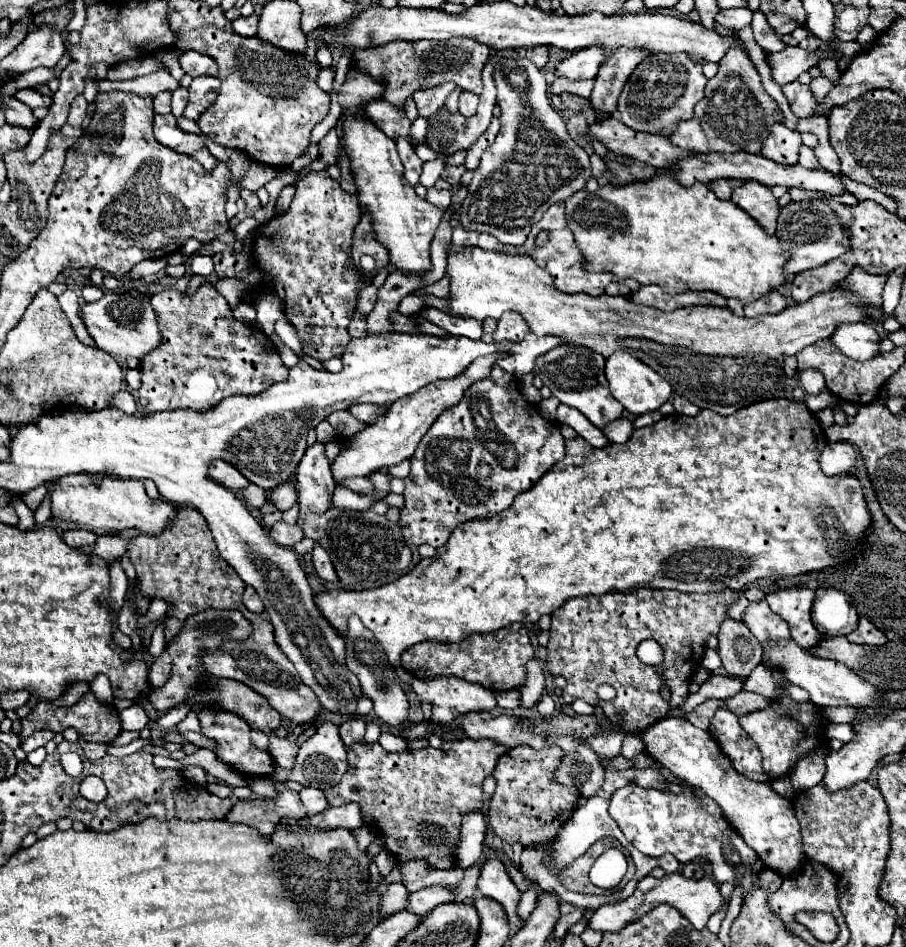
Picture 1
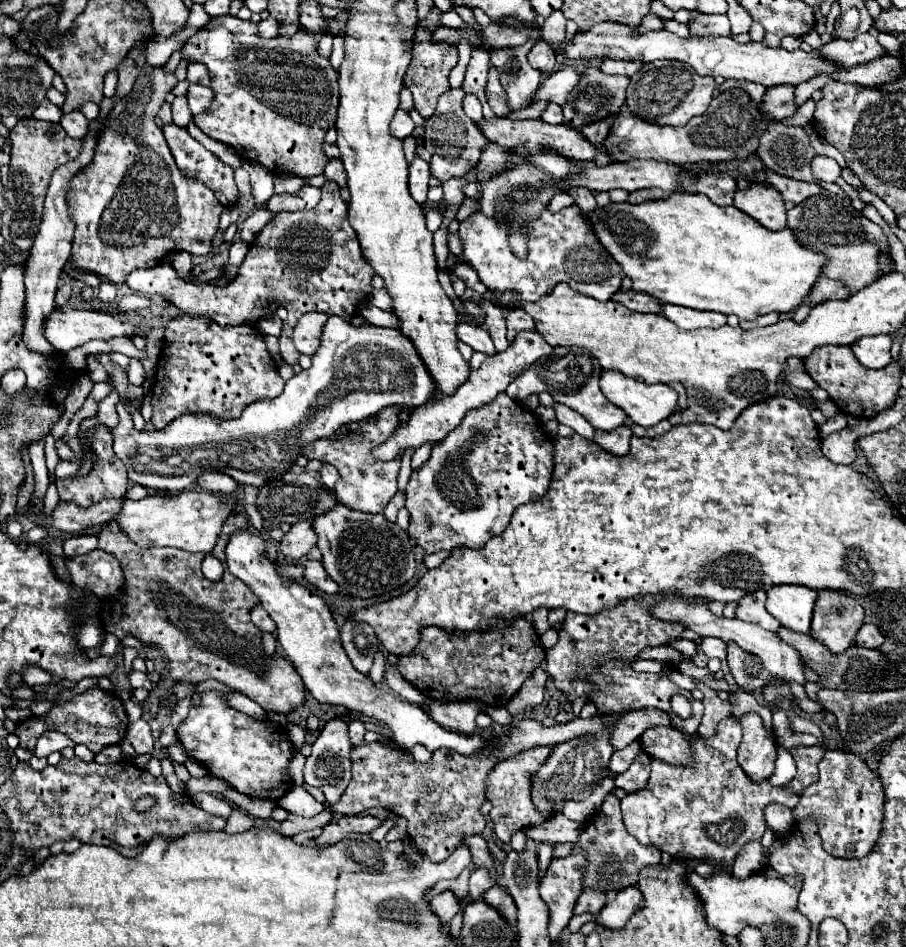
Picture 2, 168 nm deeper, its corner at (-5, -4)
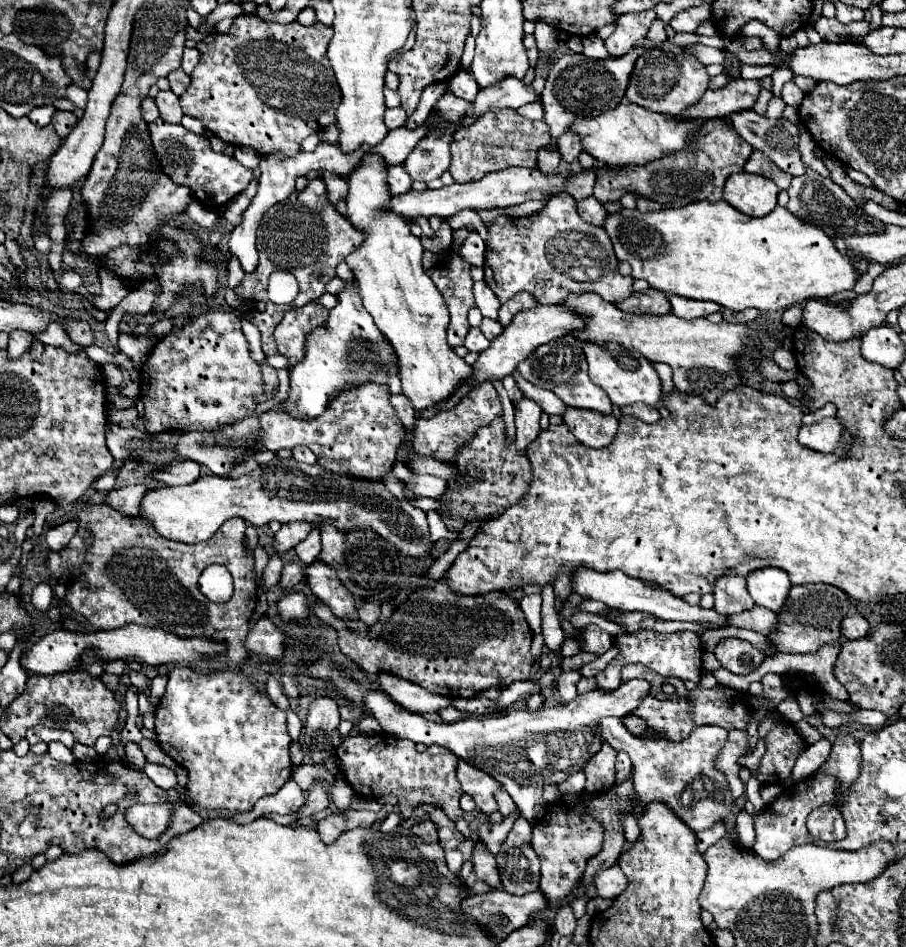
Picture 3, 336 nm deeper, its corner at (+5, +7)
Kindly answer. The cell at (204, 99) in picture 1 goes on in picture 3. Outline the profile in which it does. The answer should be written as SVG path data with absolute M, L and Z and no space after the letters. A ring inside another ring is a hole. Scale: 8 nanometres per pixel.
M176 69L176 71L168 73L168 81L170 81L170 89L176 95L182 95L186 91L186 87L190 85L190 77L182 69Z

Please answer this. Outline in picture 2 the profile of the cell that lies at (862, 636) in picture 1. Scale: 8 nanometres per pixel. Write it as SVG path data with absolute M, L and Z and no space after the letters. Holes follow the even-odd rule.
M864 624L856 634L856 644L862 648L880 648L884 642L884 636L874 624Z

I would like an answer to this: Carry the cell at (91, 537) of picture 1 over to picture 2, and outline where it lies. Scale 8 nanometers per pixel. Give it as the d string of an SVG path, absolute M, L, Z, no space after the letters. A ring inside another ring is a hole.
M72 536L64 542L64 554L68 558L80 556L80 554L88 554L92 550L98 548L98 538L96 536Z

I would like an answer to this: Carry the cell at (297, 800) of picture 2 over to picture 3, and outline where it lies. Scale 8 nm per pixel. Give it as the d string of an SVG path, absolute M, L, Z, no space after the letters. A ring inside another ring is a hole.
M288 779L278 793L262 797L260 801L256 801L252 811L236 813L236 815L230 815L228 819L232 819L234 823L250 823L250 821L254 821L266 813L278 813L278 815L296 813L302 805L304 805L302 789L294 783L294 779Z

